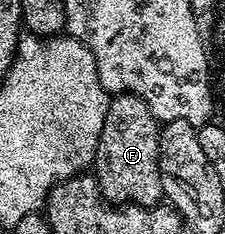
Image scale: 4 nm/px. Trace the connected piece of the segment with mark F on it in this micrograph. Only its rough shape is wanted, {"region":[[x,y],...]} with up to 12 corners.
{"region":[[140,97],[109,100],[94,162],[105,201],[165,200],[160,131]]}

